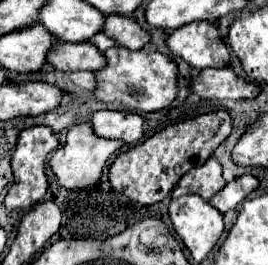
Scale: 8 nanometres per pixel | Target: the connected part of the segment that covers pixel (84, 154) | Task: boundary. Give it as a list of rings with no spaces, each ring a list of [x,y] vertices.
[[[78,124],[74,126],[70,132],[68,132],[68,140],[66,140],[66,146],[60,146],[52,158],[50,158],[50,168],[52,172],[56,174],[60,186],[64,188],[86,188],[90,184],[96,184],[102,176],[102,170],[104,170],[104,164],[106,160],[124,146],[124,142],[120,140],[106,140],[106,138],[100,138],[94,134],[92,126],[90,124]]]

